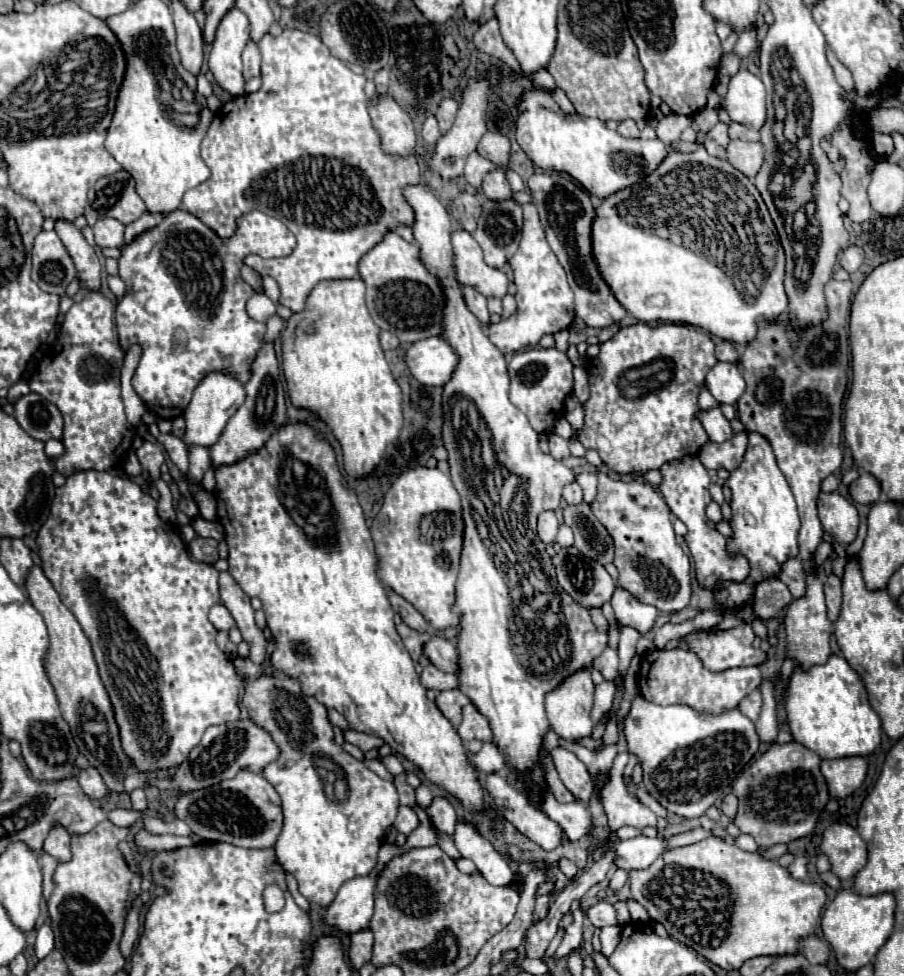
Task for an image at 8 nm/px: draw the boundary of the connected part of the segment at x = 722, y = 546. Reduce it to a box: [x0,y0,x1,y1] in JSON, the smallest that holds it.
[660,456,750,592]

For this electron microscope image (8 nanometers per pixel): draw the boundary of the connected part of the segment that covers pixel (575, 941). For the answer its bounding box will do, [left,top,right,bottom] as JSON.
[556,910,584,958]

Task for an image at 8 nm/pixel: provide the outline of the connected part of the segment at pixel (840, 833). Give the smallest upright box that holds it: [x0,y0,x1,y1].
[820,824,866,880]

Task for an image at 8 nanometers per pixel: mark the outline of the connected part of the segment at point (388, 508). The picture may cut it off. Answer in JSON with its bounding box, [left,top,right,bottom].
[372,466,464,630]

